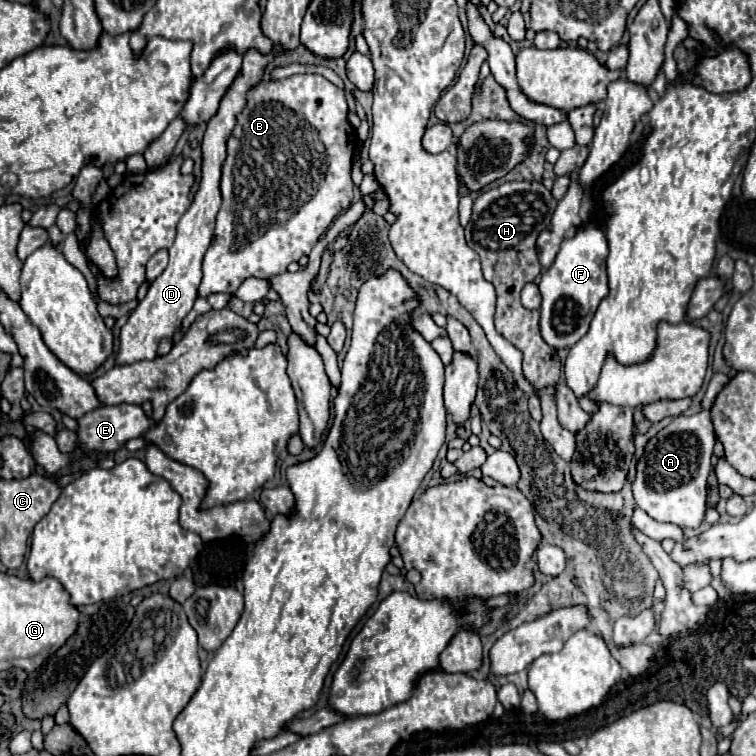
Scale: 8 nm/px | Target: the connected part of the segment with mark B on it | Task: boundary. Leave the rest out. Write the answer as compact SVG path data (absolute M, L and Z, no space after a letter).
M296 74L284 80L260 80L246 94L246 106L236 116L236 126L226 142L228 156L222 164L222 206L216 216L216 230L206 250L202 270L204 278L198 296L216 292L234 294L238 286L254 276L268 278L286 272L290 262L308 256L318 238L352 204L354 184L350 178L352 154L358 142L356 130L346 120L348 104L344 90L320 74Z

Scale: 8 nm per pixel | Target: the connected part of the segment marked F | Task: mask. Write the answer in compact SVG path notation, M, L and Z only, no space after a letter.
M590 222L582 226L576 236L562 242L554 264L542 274L542 280L538 284L542 294L540 332L552 348L570 348L588 332L598 304L608 294L606 256L608 244L604 230L598 222Z

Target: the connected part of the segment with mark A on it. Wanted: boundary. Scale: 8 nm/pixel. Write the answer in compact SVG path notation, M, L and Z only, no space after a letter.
M708 410L694 416L676 416L666 428L652 436L636 464L636 478L632 482L632 494L638 508L660 522L672 522L680 528L696 528L696 512L706 510L706 480L714 444L716 436Z

